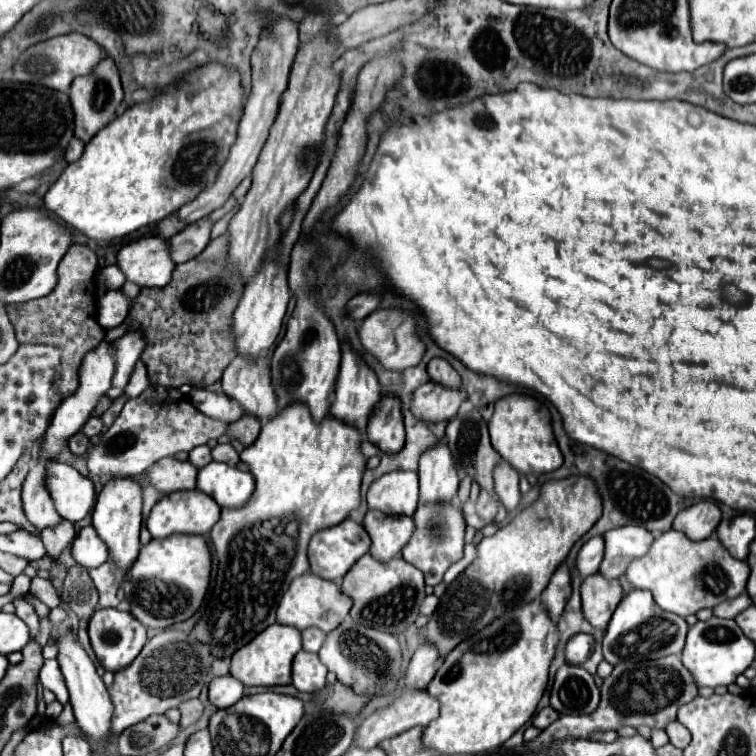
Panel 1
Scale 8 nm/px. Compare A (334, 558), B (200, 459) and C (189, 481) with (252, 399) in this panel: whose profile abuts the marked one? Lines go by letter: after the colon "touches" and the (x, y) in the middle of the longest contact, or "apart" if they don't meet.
A: apart
B: apart
C: apart

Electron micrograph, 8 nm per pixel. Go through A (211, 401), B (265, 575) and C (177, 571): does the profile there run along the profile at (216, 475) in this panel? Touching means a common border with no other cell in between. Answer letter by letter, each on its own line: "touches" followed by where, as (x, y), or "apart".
A: apart
B: touches (249, 498)
C: apart

